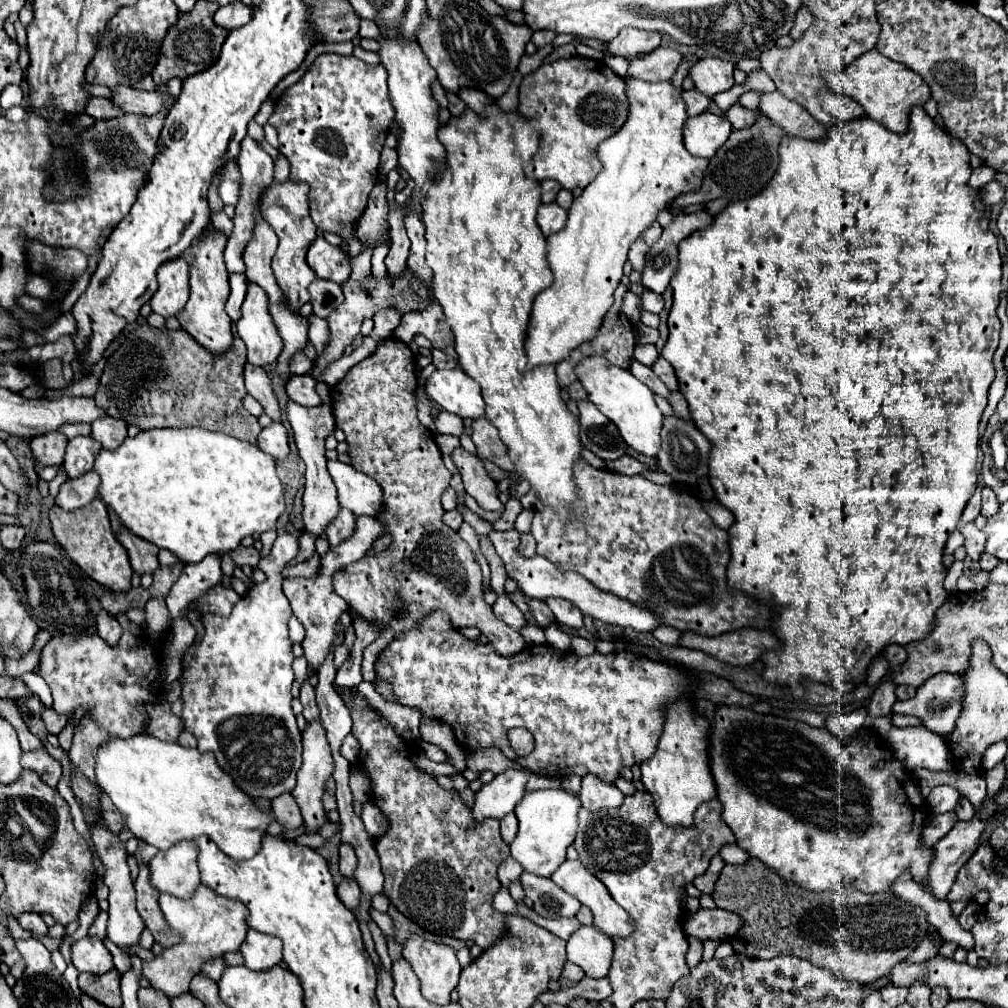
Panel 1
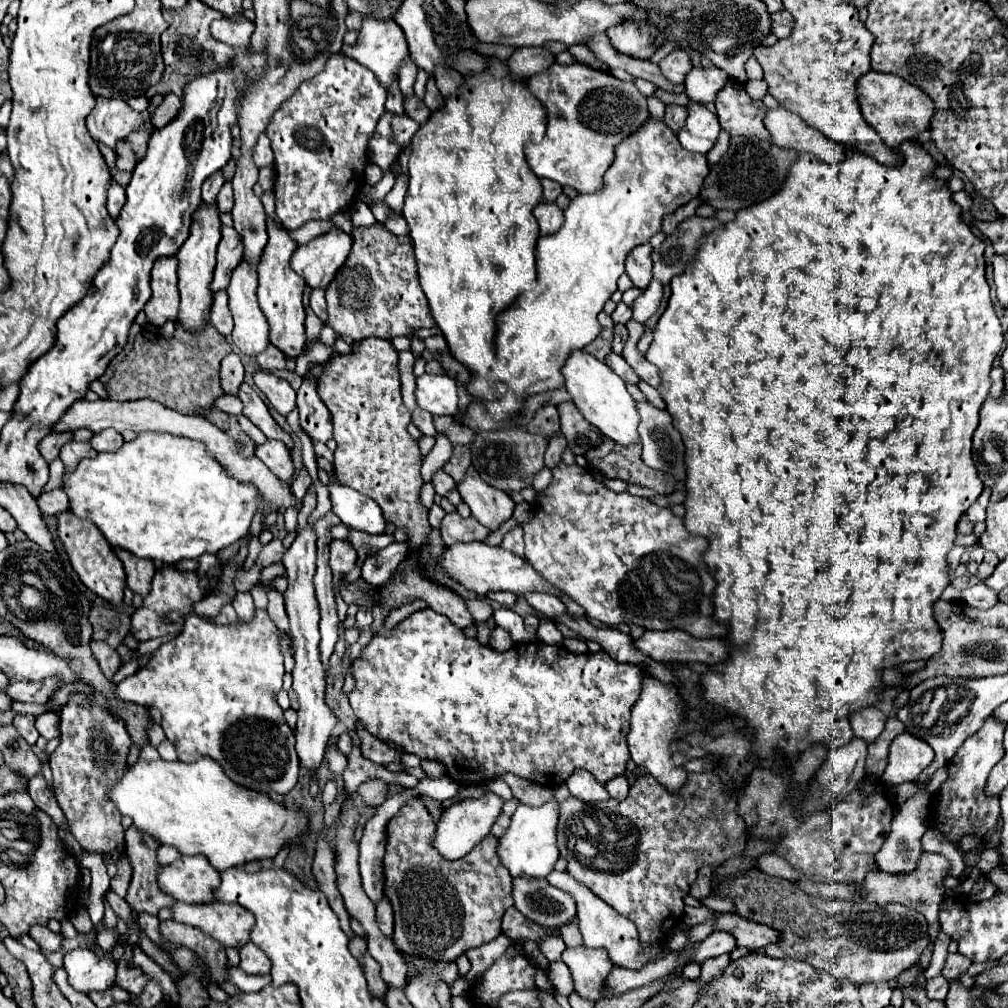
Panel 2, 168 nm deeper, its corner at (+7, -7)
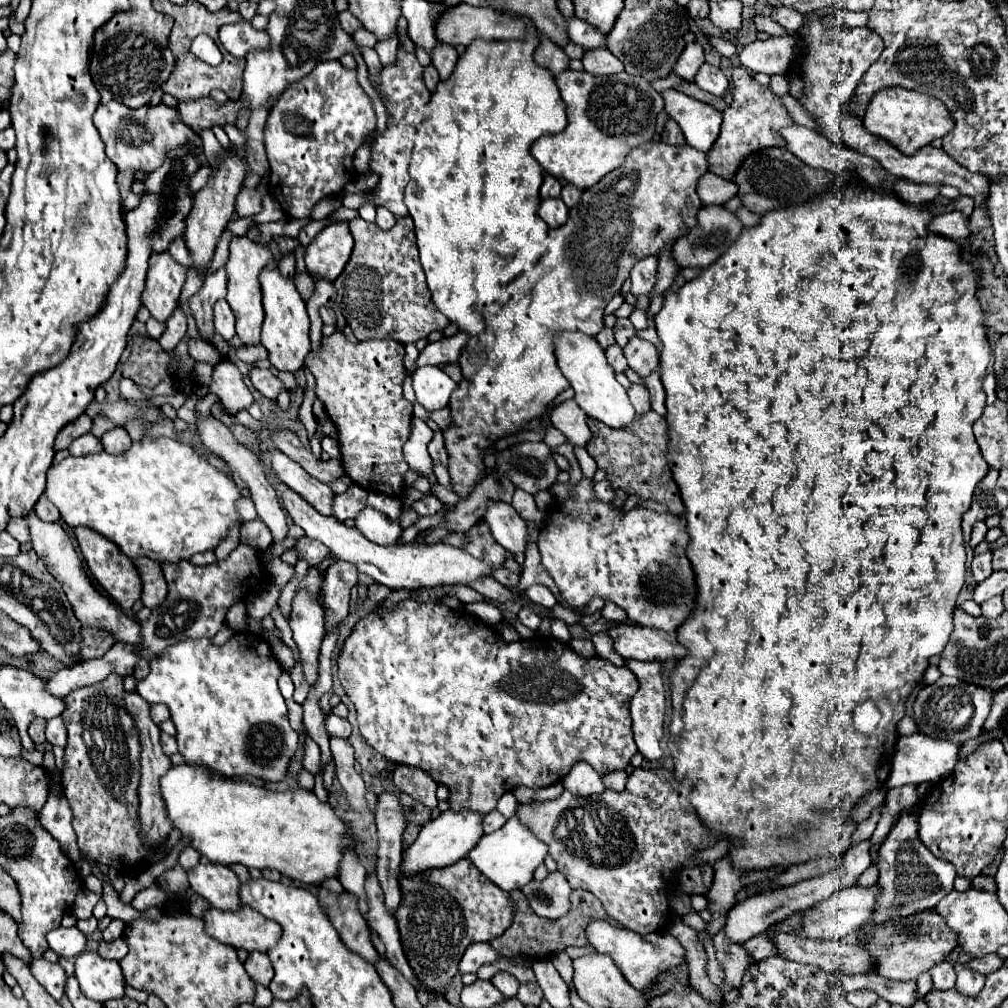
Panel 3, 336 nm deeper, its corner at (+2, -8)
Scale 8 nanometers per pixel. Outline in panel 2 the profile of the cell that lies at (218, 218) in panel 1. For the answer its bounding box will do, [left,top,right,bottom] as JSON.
[202,172,224,206]

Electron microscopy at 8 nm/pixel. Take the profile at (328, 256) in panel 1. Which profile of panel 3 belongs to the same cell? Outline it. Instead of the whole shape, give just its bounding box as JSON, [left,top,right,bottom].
[305,221,353,279]

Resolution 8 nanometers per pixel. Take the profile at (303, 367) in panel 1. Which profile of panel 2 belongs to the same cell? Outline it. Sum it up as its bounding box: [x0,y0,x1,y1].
[256,344,288,372]

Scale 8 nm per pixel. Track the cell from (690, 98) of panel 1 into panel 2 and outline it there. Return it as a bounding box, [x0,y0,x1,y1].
[664,104,688,134]

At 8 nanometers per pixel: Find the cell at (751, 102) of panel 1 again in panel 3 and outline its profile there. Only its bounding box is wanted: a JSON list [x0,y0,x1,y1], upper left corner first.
[769,75,789,95]

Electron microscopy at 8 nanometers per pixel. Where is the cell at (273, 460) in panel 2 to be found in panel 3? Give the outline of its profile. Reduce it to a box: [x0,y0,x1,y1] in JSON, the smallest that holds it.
[271,451,333,517]

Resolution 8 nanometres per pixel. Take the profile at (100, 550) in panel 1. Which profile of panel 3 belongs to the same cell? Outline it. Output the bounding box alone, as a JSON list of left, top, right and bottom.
[75,527,141,611]

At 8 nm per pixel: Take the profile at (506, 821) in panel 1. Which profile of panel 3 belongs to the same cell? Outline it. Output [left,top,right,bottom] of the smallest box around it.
[483,811,505,833]

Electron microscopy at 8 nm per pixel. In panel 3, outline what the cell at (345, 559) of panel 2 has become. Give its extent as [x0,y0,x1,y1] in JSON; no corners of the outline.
[319,561,357,631]

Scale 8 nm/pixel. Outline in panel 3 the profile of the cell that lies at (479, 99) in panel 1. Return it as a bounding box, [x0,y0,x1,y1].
[431,45,459,79]

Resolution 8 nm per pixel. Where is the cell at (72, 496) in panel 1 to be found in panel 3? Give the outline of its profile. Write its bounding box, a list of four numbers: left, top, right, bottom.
[35,497,59,523]

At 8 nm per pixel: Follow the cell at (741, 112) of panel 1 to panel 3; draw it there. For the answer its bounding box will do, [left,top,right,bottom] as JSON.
[707,67,793,181]

